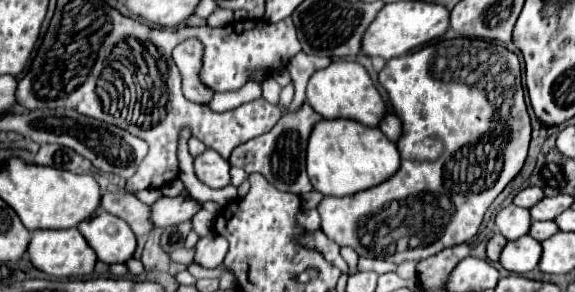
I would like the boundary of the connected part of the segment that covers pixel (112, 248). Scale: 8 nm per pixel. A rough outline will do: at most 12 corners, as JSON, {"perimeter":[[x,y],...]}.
{"perimeter":[[103,209],[77,229],[103,263],[125,263],[137,241]]}

